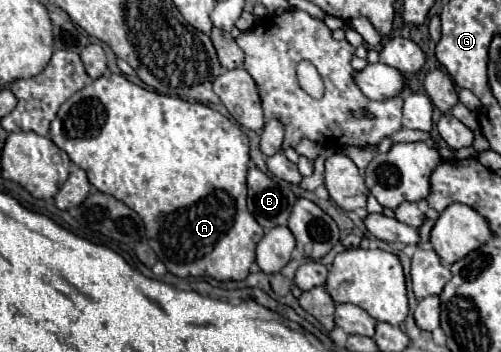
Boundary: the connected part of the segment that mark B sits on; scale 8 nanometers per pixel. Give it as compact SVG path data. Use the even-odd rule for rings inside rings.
M253 163L247 173L247 207L257 223L267 231L279 225L287 225L289 213L297 201L289 183L269 177Z

